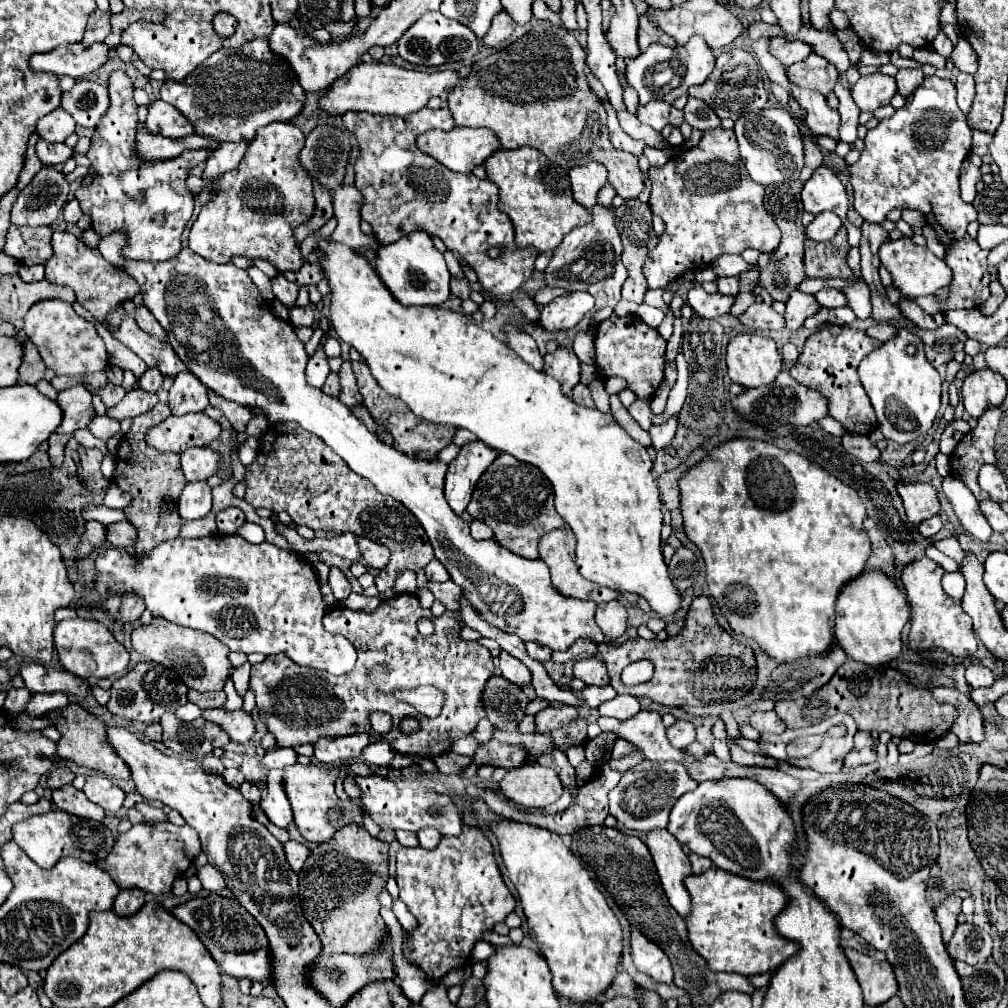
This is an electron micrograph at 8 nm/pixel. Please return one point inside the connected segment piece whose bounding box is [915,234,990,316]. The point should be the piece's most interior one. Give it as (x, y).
(969, 289)

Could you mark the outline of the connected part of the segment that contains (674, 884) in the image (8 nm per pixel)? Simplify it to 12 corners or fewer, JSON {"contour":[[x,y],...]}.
{"contour":[[666,828],[644,842],[654,858],[668,902],[690,912],[682,880],[692,874],[688,856]]}

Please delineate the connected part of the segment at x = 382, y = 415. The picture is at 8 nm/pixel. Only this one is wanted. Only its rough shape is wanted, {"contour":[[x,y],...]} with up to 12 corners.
{"contour":[[364,362],[352,366],[376,434],[426,462],[438,460],[456,428],[414,416],[384,392]]}

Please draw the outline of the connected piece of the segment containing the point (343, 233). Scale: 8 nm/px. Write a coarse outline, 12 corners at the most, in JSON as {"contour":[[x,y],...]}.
{"contour":[[356,186],[332,192],[338,226],[332,240],[356,252],[378,242],[360,230],[362,196]]}

